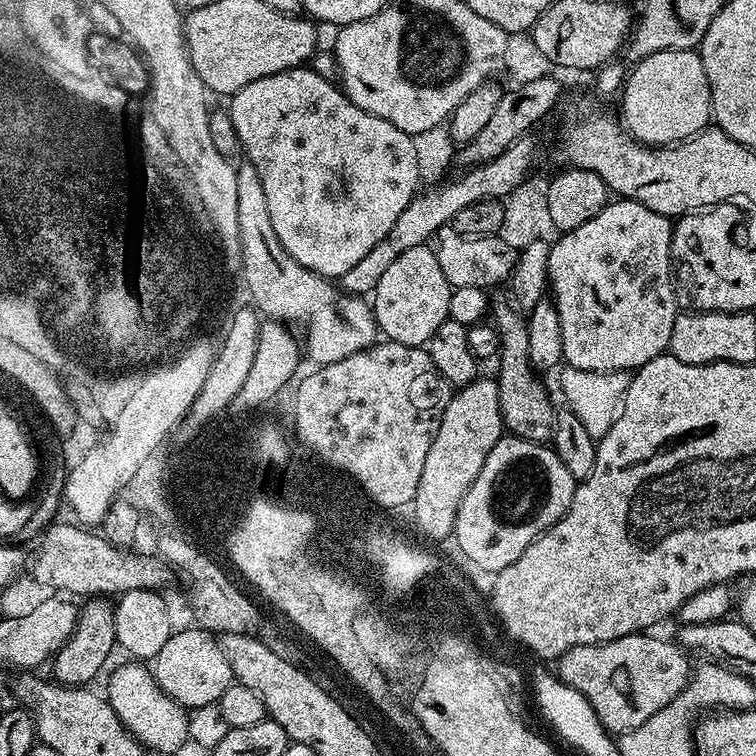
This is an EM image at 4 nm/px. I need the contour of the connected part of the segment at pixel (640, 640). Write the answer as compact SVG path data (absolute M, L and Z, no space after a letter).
M637 634L614 638L601 644L574 646L566 650L555 661L554 672L566 686L573 687L590 702L598 720L609 734L623 734L630 730L638 730L642 722L646 722L658 710L672 703L672 699L688 684L690 664L689 653L679 643L659 640L652 634Z

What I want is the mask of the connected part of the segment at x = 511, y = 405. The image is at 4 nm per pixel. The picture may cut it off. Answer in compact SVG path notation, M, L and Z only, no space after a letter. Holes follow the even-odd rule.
M500 300L491 305L490 316L494 321L497 336L500 338L498 361L500 369L494 373L496 389L498 390L499 419L511 435L523 440L537 442L551 441L552 433L556 427L557 409L552 408L552 400L544 389L541 377L533 368L528 351L530 350L530 334L528 321L523 315L519 316L506 301ZM540 379L540 380L539 380Z

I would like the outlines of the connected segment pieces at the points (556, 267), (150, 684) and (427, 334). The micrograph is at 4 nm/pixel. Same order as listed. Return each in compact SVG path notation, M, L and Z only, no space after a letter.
M623 198L613 199L606 207L594 214L590 222L578 226L578 230L570 230L559 237L557 244L553 243L548 249L547 279L552 279L552 292L558 310L558 322L562 322L562 350L567 367L591 372L628 372L641 368L650 358L663 356L668 352L670 330L674 330L674 322L678 315L676 289L670 275L672 270L672 230L674 224L669 217L658 214L646 206L633 200Z
M128 662L108 680L106 695L114 714L126 726L126 730L139 740L145 749L157 748L160 752L176 752L183 749L188 738L190 716L174 697L163 691L153 669L144 662Z
M428 244L413 246L406 250L406 254L398 254L398 258L390 262L375 292L371 293L370 303L377 329L387 339L402 346L419 348L427 345L438 326L448 319L452 290L446 282L446 274L442 274L442 266L438 266L435 251Z

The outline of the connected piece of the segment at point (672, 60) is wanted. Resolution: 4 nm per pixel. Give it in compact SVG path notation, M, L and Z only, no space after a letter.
M687 48L650 54L639 60L627 73L619 100L619 115L626 131L649 146L679 144L709 127L712 120L710 82L706 70L699 51Z

